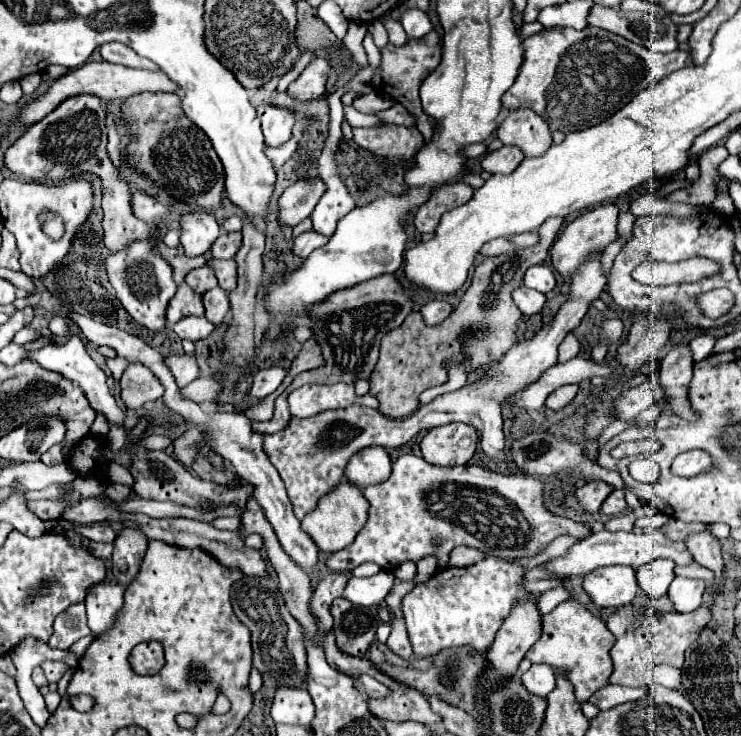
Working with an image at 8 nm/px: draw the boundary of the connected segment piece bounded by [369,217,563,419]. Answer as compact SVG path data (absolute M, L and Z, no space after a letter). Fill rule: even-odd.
M551 217L539 227L539 241L527 249L519 249L517 253L509 251L497 257L487 257L483 259L473 273L471 287L465 291L461 303L457 309L439 325L425 325L421 319L419 311L413 311L403 325L397 329L389 331L383 341L381 341L381 351L379 351L379 361L375 369L369 375L369 393L377 397L379 401L379 411L385 417L401 419L417 411L419 407L419 395L435 385L443 385L447 381L447 371L443 369L443 361L447 357L461 357L467 365L467 369L475 369L483 363L497 361L505 355L509 347L513 347L515 341L515 331L521 323L521 313L517 305L511 299L511 291L517 289L523 283L523 275L531 265L545 263L549 257L549 249L559 233L559 227L563 225L563 217ZM465 325L475 325L475 327L491 327L487 333L477 333L477 335L463 335Z

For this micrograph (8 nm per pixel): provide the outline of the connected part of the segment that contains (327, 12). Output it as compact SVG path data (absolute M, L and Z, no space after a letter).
M323 1L323 3L317 7L317 15L323 17L325 25L327 25L327 27L329 27L329 29L339 37L339 39L345 37L349 21L343 17L339 5L335 5L333 1Z

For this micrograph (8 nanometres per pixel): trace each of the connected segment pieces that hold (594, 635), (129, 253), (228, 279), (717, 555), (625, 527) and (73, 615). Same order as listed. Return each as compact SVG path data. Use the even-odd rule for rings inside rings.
M569 599L559 603L551 613L543 615L543 633L539 641L529 649L527 657L533 663L547 663L557 673L565 673L575 687L575 697L579 701L589 701L589 697L607 685L607 677L613 671L613 663L609 651L615 643L613 633L607 625L593 615L583 603L577 599Z
M153 237L149 239L139 239L129 245L129 249L117 251L105 259L105 269L109 283L113 285L117 299L125 307L125 311L139 323L145 325L147 329L161 331L165 327L165 309L169 299L177 291L177 283L173 281L173 271L167 261L155 253Z
M209 259L207 265L213 269L215 277L219 279L219 287L225 291L231 291L235 287L237 281L237 269L235 269L235 261L219 261L219 259Z
M701 531L701 533L691 533L683 541L687 549L691 551L695 563L709 567L715 571L715 585L723 585L723 555L721 555L721 541L711 533L711 531Z
M629 509L627 513L623 513L619 517L611 517L605 523L605 529L609 529L609 531L631 531L637 517L639 517L639 513L635 509Z
M77 603L67 607L53 625L55 633L47 641L51 647L57 649L69 649L73 643L77 643L81 637L91 635L91 629L87 627L87 617L85 617L85 605Z

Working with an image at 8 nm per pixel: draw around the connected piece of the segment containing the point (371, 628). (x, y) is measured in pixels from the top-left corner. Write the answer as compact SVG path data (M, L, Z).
M339 597L331 605L331 615L335 619L333 635L337 647L353 657L363 657L373 643L379 625L375 609L353 605L351 601Z

